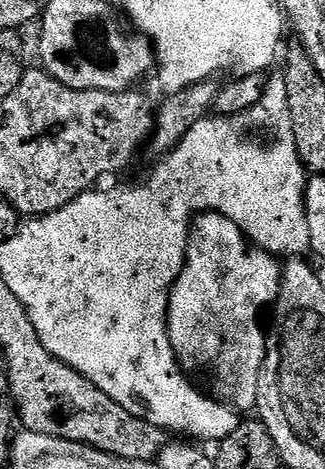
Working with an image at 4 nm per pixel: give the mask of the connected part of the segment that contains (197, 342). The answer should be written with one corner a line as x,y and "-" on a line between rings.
198,213
187,239
187,257
183,269
175,279
167,300
167,333
180,368
187,374
196,372
199,376
207,376
211,383
210,395
236,410
256,407
258,383
269,341
267,336
263,337
259,315
263,308
270,304
272,307
278,301
283,274
280,261
258,243
250,244
247,236
244,229
220,213

